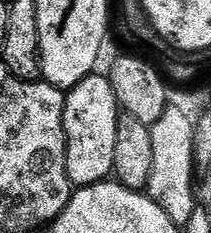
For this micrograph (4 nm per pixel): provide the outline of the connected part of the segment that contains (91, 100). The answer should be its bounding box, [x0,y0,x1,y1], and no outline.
[64,74,120,188]

